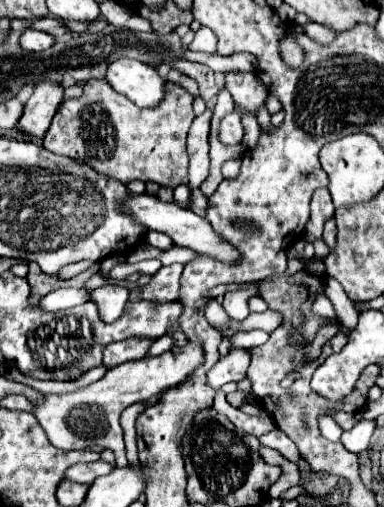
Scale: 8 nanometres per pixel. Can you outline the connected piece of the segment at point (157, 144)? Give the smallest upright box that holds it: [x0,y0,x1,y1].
[43,80,195,188]

